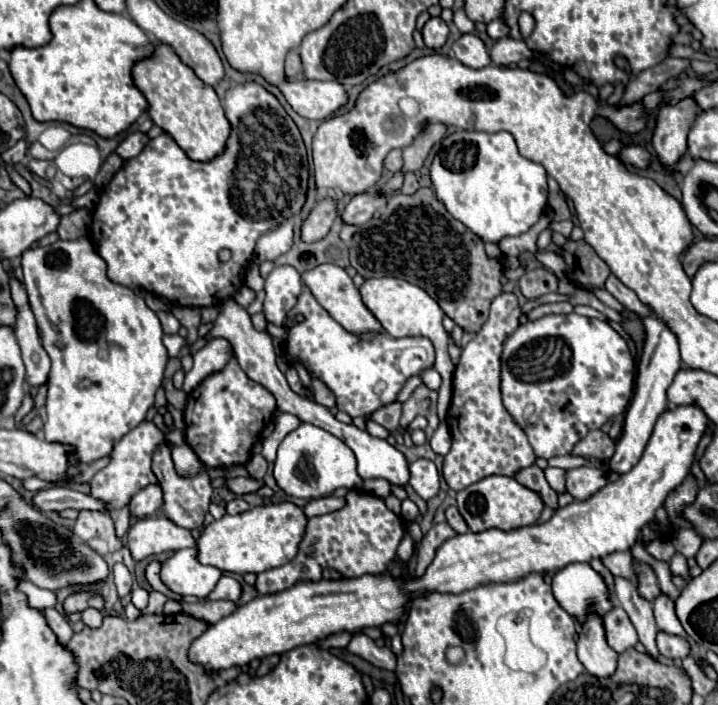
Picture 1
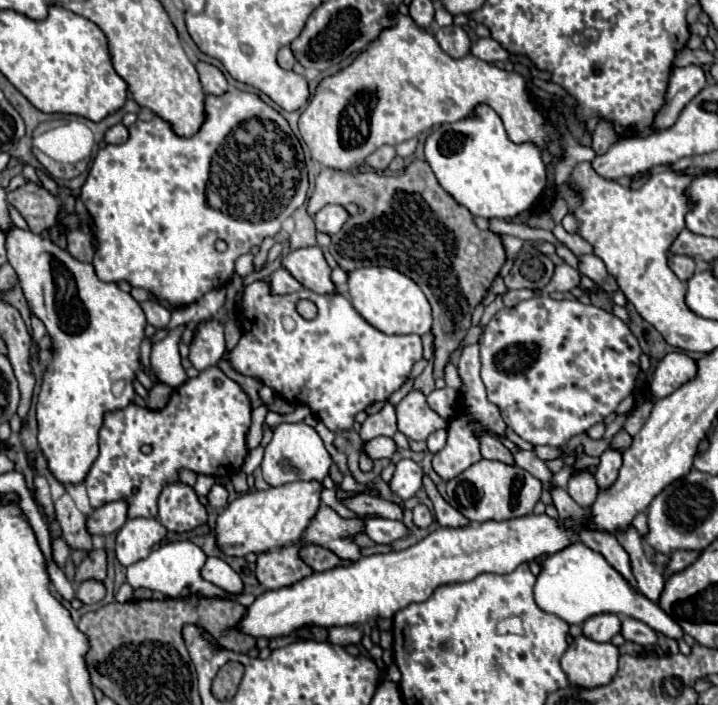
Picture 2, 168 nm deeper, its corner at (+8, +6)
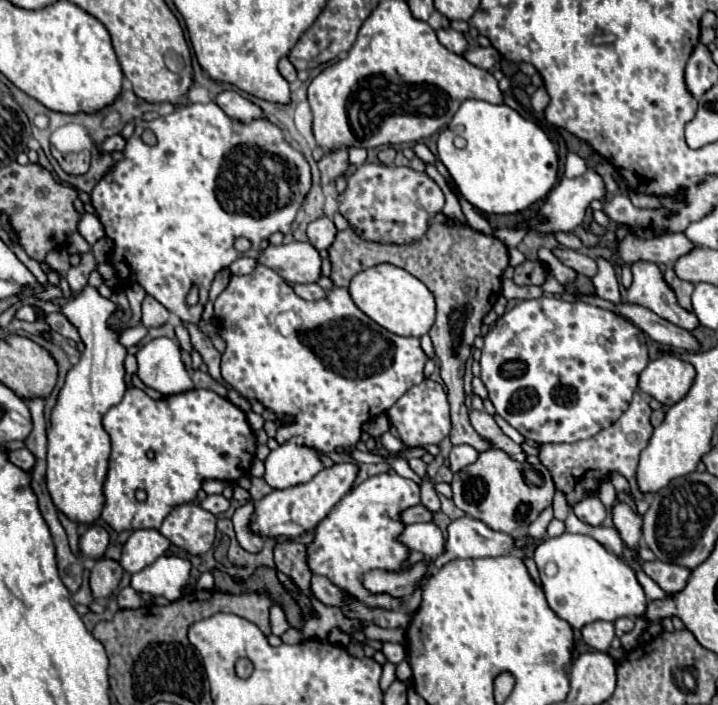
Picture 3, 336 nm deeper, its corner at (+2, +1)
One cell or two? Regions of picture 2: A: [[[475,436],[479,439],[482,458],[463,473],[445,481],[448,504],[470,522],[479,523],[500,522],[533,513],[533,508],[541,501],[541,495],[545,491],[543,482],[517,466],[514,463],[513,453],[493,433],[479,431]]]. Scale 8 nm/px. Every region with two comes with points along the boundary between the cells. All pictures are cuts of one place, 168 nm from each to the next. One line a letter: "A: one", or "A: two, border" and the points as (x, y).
A: two, border (482, 458), (486, 457), (514, 464)

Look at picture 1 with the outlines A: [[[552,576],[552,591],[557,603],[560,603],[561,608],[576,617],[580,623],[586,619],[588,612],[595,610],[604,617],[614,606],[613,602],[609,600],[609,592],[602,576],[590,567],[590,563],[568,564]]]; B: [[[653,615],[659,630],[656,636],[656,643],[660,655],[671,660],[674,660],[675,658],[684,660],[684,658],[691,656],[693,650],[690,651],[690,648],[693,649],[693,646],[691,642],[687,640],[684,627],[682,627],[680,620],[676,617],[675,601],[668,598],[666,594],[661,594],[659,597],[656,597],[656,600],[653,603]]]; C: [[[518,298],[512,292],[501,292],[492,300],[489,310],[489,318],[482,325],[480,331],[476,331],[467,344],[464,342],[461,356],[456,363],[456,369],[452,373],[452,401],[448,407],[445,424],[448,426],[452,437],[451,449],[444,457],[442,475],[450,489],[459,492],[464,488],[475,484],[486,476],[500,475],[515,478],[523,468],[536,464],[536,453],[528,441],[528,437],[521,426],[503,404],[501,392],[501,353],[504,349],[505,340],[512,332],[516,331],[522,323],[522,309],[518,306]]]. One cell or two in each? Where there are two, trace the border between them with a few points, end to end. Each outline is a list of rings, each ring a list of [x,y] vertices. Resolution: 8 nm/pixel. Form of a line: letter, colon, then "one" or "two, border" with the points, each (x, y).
A: one
B: two, border (659, 631), (673, 634), (686, 637)
C: one

